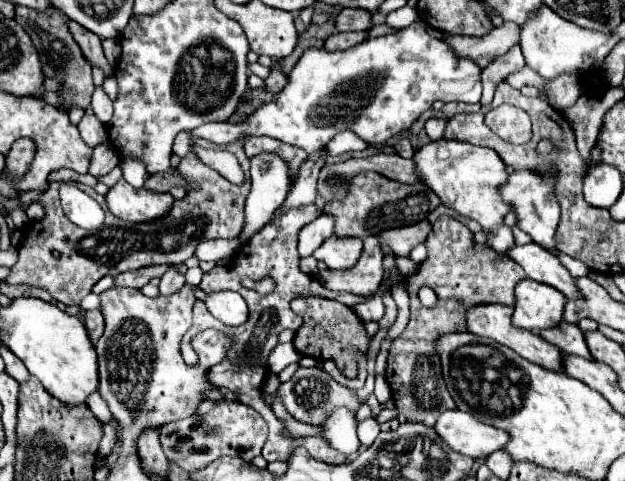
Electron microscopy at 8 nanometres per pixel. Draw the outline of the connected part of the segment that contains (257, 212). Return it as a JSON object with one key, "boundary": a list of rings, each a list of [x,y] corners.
{"boundary":[[[262,153],[254,159],[250,159],[250,173],[252,173],[252,189],[246,199],[246,209],[244,209],[244,227],[238,235],[242,243],[252,239],[264,225],[268,225],[274,217],[274,211],[284,203],[288,189],[290,189],[290,175],[288,175],[288,165],[272,153]]]}

